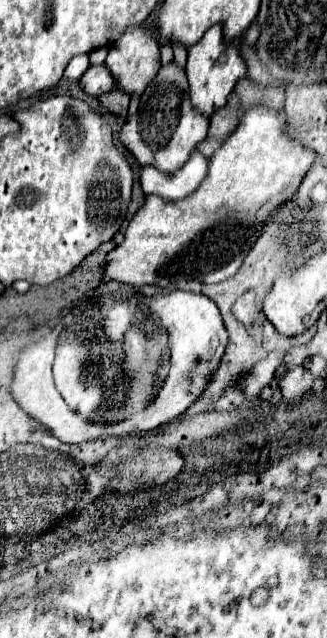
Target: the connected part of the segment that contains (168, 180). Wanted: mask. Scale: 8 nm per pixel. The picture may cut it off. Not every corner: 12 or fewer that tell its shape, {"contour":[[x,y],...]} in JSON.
{"contour":[[198,150],[174,174],[144,166],[146,194],[180,200],[208,174],[208,158]]}

